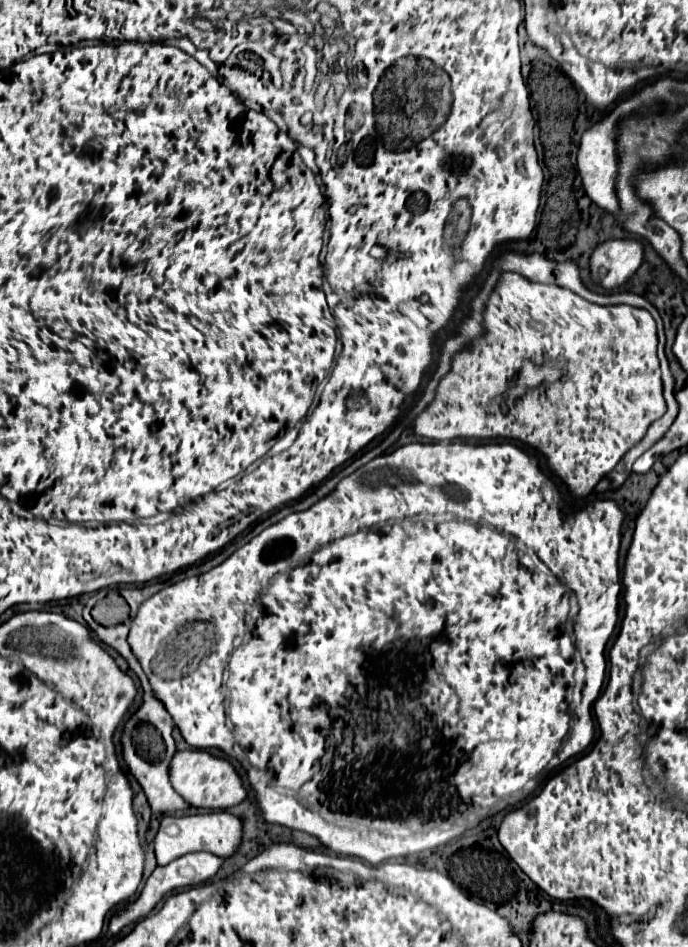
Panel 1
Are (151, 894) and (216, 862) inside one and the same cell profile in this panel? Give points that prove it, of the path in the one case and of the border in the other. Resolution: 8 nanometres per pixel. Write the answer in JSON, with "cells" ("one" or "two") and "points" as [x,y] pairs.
{"cells":"one","points":[[160,889],[185,880]]}

